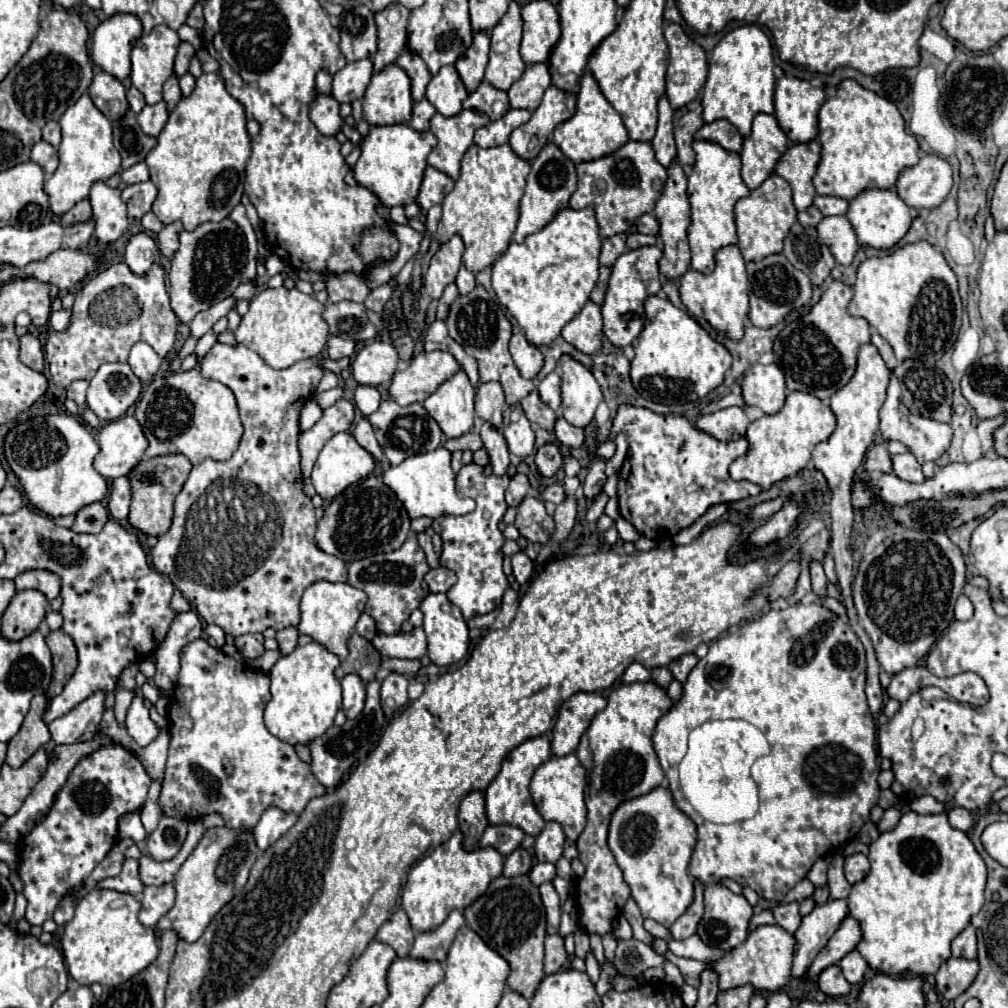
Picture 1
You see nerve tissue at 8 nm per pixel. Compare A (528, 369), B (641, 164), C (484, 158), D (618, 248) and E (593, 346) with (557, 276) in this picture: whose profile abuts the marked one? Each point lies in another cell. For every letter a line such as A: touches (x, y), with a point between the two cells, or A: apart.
A: touches (527, 338)
B: touches (595, 217)
C: touches (501, 254)
D: touches (600, 253)
E: touches (574, 317)

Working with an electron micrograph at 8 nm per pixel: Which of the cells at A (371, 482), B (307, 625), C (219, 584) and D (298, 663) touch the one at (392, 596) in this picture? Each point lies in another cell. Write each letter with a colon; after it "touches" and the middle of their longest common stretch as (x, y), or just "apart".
A: touches (381, 552)
B: touches (362, 590)
C: touches (346, 572)
D: apart

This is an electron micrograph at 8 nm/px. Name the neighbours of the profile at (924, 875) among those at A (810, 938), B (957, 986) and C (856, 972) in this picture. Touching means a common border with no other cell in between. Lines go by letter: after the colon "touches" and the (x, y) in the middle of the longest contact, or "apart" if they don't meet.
A: touches (848, 906)
B: touches (941, 964)
C: touches (863, 957)

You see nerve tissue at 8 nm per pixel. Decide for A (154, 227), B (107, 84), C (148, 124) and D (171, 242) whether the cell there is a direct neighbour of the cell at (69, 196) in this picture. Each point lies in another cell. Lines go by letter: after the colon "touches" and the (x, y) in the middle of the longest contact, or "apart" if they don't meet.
A: apart
B: touches (97, 108)
C: apart
D: apart

